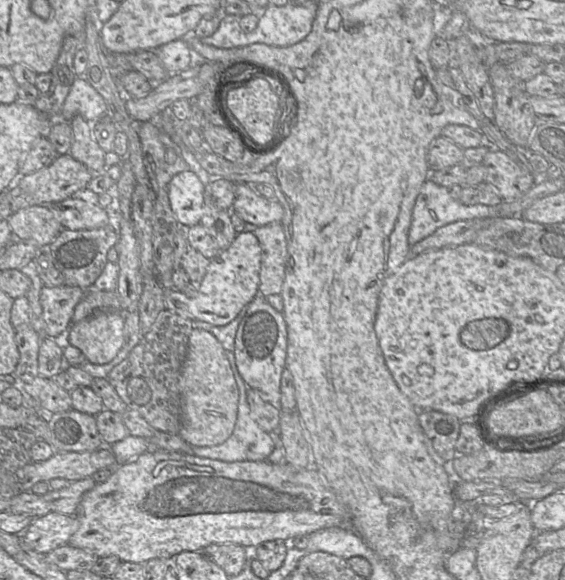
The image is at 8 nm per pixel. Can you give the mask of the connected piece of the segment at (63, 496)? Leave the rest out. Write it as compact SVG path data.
M92 477L71 482L60 490L49 490L43 497L49 502L51 512L76 515L82 496L96 486Z

